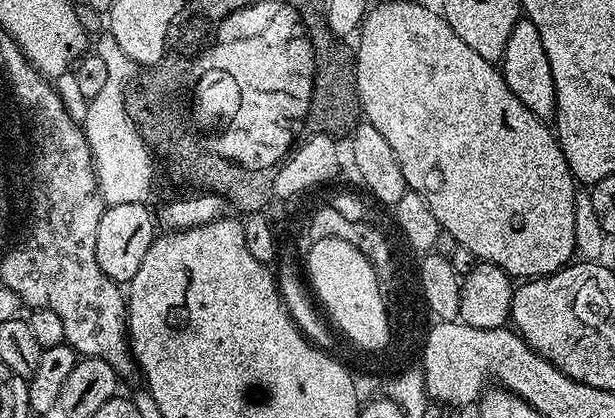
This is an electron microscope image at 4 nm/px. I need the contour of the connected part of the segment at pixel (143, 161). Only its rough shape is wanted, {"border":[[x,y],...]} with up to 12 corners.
{"border":[[102,31],[82,126],[109,207],[147,204],[153,152],[122,107],[140,66]]}

